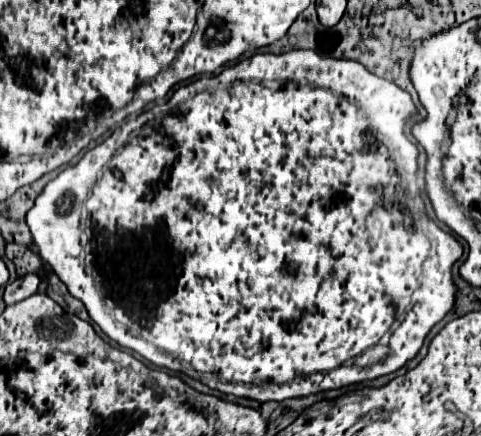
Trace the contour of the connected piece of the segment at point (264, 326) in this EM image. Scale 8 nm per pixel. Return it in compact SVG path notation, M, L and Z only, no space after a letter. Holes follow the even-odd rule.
M313 50L255 54L235 66L225 68L219 76L205 76L189 86L181 86L165 104L151 106L131 122L119 126L103 144L89 148L75 166L67 166L37 196L35 206L27 212L27 226L43 262L51 266L51 270L67 286L69 294L85 304L91 320L101 326L101 330L120 348L133 350L155 367L187 374L213 390L257 400L261 404L263 396L283 402L287 398L303 398L323 390L375 380L402 368L407 360L413 360L429 330L453 310L457 286L453 282L451 268L463 254L461 242L429 220L421 190L419 186L413 186L417 182L419 150L405 136L405 122L415 114L417 108L409 92L371 74L355 60L337 60L331 56L321 56ZM127 266L135 266L135 272L127 272ZM131 280L135 280L135 290L127 286ZM99 296L109 300L111 310L103 300L99 300ZM401 308L405 310L405 318L390 337L391 350L387 358L368 368L355 364L347 366L349 360L379 344Z

